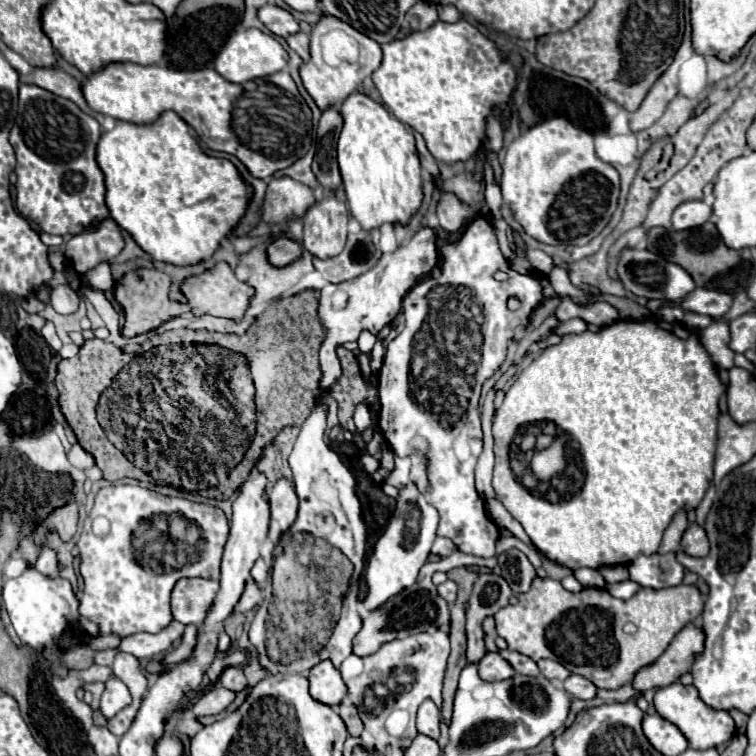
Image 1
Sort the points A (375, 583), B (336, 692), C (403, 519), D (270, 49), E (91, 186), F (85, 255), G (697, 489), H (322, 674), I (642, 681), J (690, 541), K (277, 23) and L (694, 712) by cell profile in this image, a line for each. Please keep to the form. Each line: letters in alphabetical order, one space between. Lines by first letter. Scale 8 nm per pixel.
A C
B H
D
E
F
G
I
J
K
L

